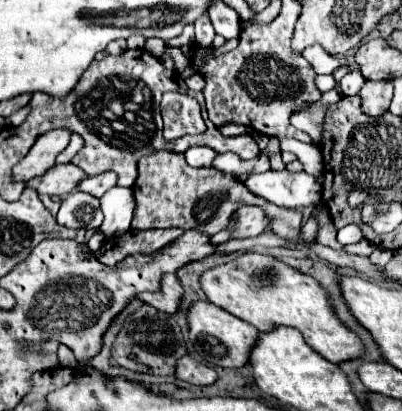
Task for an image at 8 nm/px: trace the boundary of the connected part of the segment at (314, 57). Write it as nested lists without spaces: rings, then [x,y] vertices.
[[[319,44],[305,48],[302,56],[312,64],[317,74],[332,74],[339,66],[347,65],[345,56],[332,57]]]

